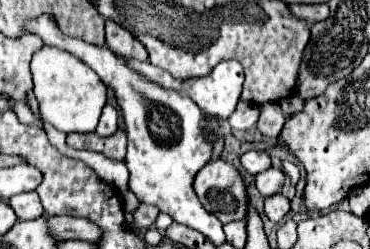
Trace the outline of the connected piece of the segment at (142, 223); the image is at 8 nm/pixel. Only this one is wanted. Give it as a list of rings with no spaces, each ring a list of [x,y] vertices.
[[[140,204],[140,208],[133,213],[134,228],[136,230],[148,230],[150,226],[154,226],[158,216],[158,208],[150,206],[150,204]]]

